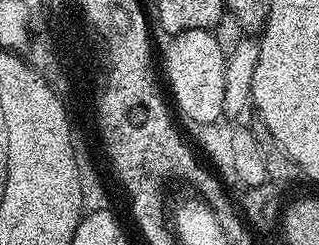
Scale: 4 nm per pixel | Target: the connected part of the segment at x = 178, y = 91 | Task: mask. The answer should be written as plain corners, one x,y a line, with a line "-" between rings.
206,28
185,30
174,33
170,40
171,45
167,48
167,80
175,95
174,107
179,107
188,120
215,124
223,115
227,56
221,46
217,46
214,31

